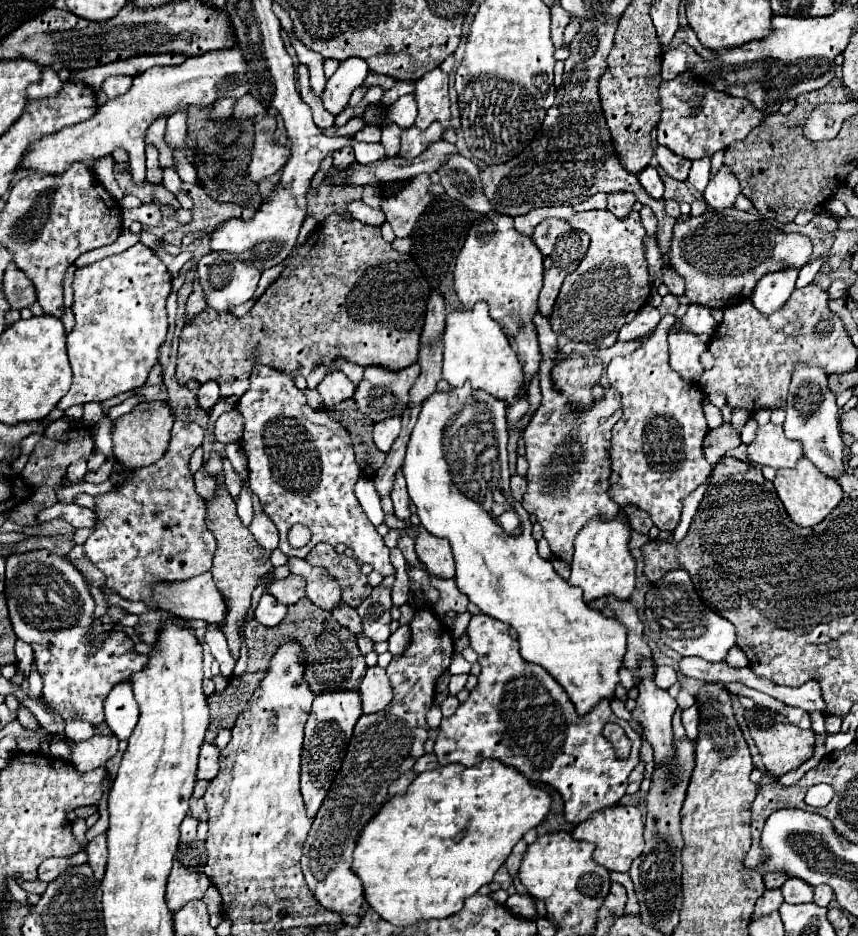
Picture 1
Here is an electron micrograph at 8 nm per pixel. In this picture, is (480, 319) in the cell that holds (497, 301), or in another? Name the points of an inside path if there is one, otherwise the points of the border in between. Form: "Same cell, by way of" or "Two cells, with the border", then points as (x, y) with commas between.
Two cells, with the border (463, 309), (471, 310), (478, 302), (486, 302), (490, 316), (500, 325), (502, 332), (508, 338), (508, 342), (512, 350), (516, 352), (518, 359)

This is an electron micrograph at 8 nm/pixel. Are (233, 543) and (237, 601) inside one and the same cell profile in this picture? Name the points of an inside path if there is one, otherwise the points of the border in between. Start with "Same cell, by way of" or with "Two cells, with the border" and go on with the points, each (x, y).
Same cell, by way of (233, 581)

